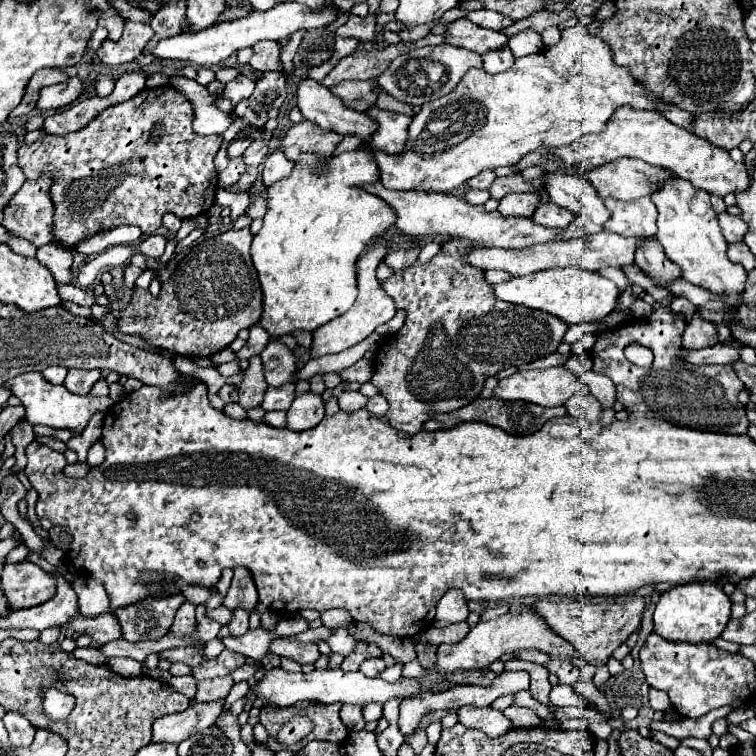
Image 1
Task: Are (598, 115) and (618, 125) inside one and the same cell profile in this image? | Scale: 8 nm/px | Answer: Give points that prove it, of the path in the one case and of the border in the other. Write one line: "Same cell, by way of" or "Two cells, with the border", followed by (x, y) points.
Two cells, with the border (571, 144), (581, 139), (585, 134), (602, 132), (611, 116), (615, 113), (615, 110), (621, 106), (632, 106), (633, 108), (655, 111)

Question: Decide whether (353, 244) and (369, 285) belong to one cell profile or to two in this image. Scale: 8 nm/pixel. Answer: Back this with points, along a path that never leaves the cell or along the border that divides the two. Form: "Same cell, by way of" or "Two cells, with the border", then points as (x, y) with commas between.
Two cells, with the border (329, 322), (345, 314), (355, 303), (358, 296), (358, 259), (367, 251), (367, 246), (373, 240), (381, 237)

